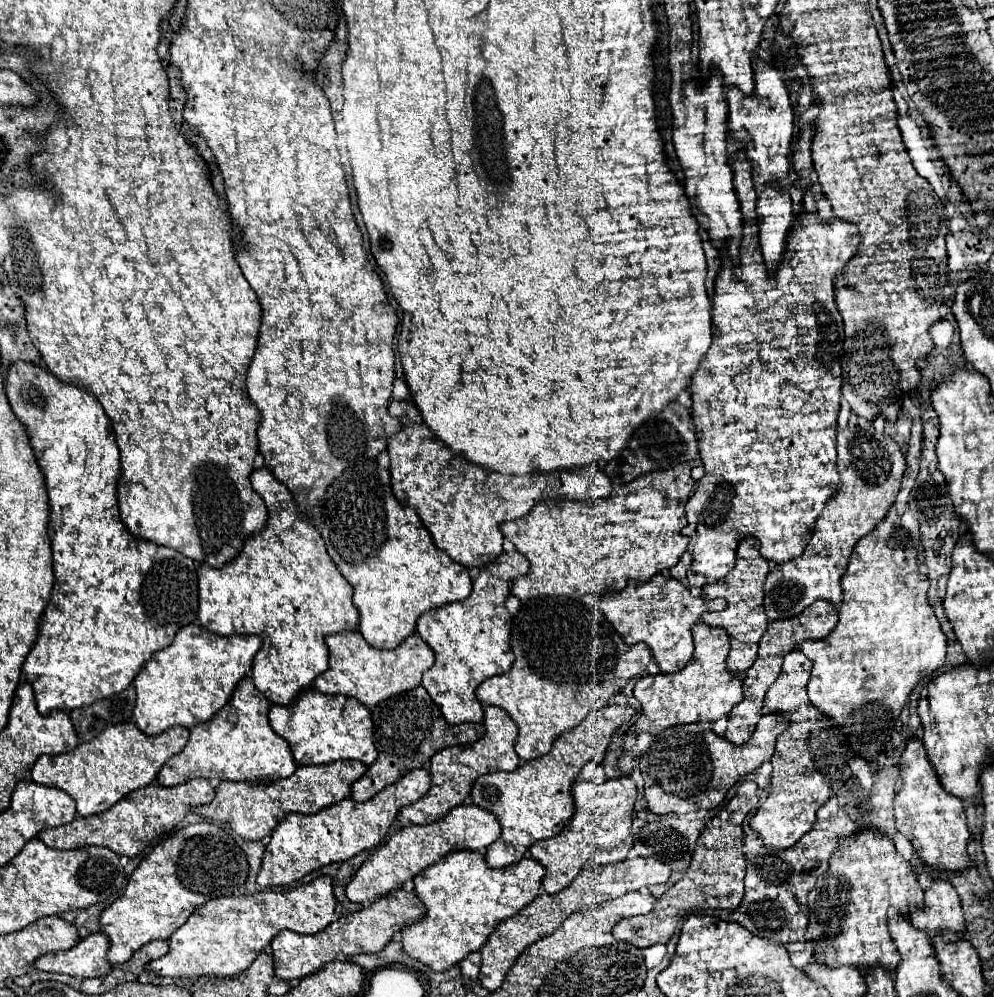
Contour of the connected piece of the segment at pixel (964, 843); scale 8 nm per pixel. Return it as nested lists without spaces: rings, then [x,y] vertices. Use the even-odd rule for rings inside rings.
[[[910,738],[906,744],[906,750],[900,758],[900,780],[902,788],[894,800],[894,810],[896,810],[896,828],[902,832],[906,838],[910,838],[918,858],[928,870],[950,870],[950,872],[966,872],[970,864],[970,854],[968,854],[968,826],[966,826],[966,812],[964,804],[960,798],[954,798],[946,790],[942,790],[942,784],[938,782],[934,768],[930,766],[930,760],[926,756],[926,750],[920,740]]]

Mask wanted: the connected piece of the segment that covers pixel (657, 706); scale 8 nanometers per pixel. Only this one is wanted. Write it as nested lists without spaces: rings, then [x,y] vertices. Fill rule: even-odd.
[[[698,622],[692,626],[694,634],[694,656],[688,666],[676,674],[644,676],[634,686],[634,698],[640,702],[642,715],[638,728],[633,734],[643,732],[658,734],[674,722],[706,722],[712,724],[718,718],[730,714],[730,710],[742,702],[742,680],[738,674],[726,670],[726,656],[730,650],[730,638],[726,630]]]

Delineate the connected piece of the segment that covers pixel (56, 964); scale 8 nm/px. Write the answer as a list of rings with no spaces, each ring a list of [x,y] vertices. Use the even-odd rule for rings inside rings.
[[[102,932],[90,934],[66,952],[52,952],[40,956],[34,962],[36,970],[60,972],[78,978],[100,978],[110,972],[110,962],[106,960],[108,938]]]

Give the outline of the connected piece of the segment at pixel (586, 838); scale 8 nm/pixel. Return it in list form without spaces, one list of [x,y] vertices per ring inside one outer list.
[[[628,776],[606,780],[604,784],[586,780],[572,786],[576,810],[568,826],[558,836],[530,846],[530,856],[546,868],[546,876],[542,878],[546,894],[564,890],[578,876],[584,864],[612,864],[626,860],[626,854],[632,848],[632,810],[636,794],[636,784]]]

